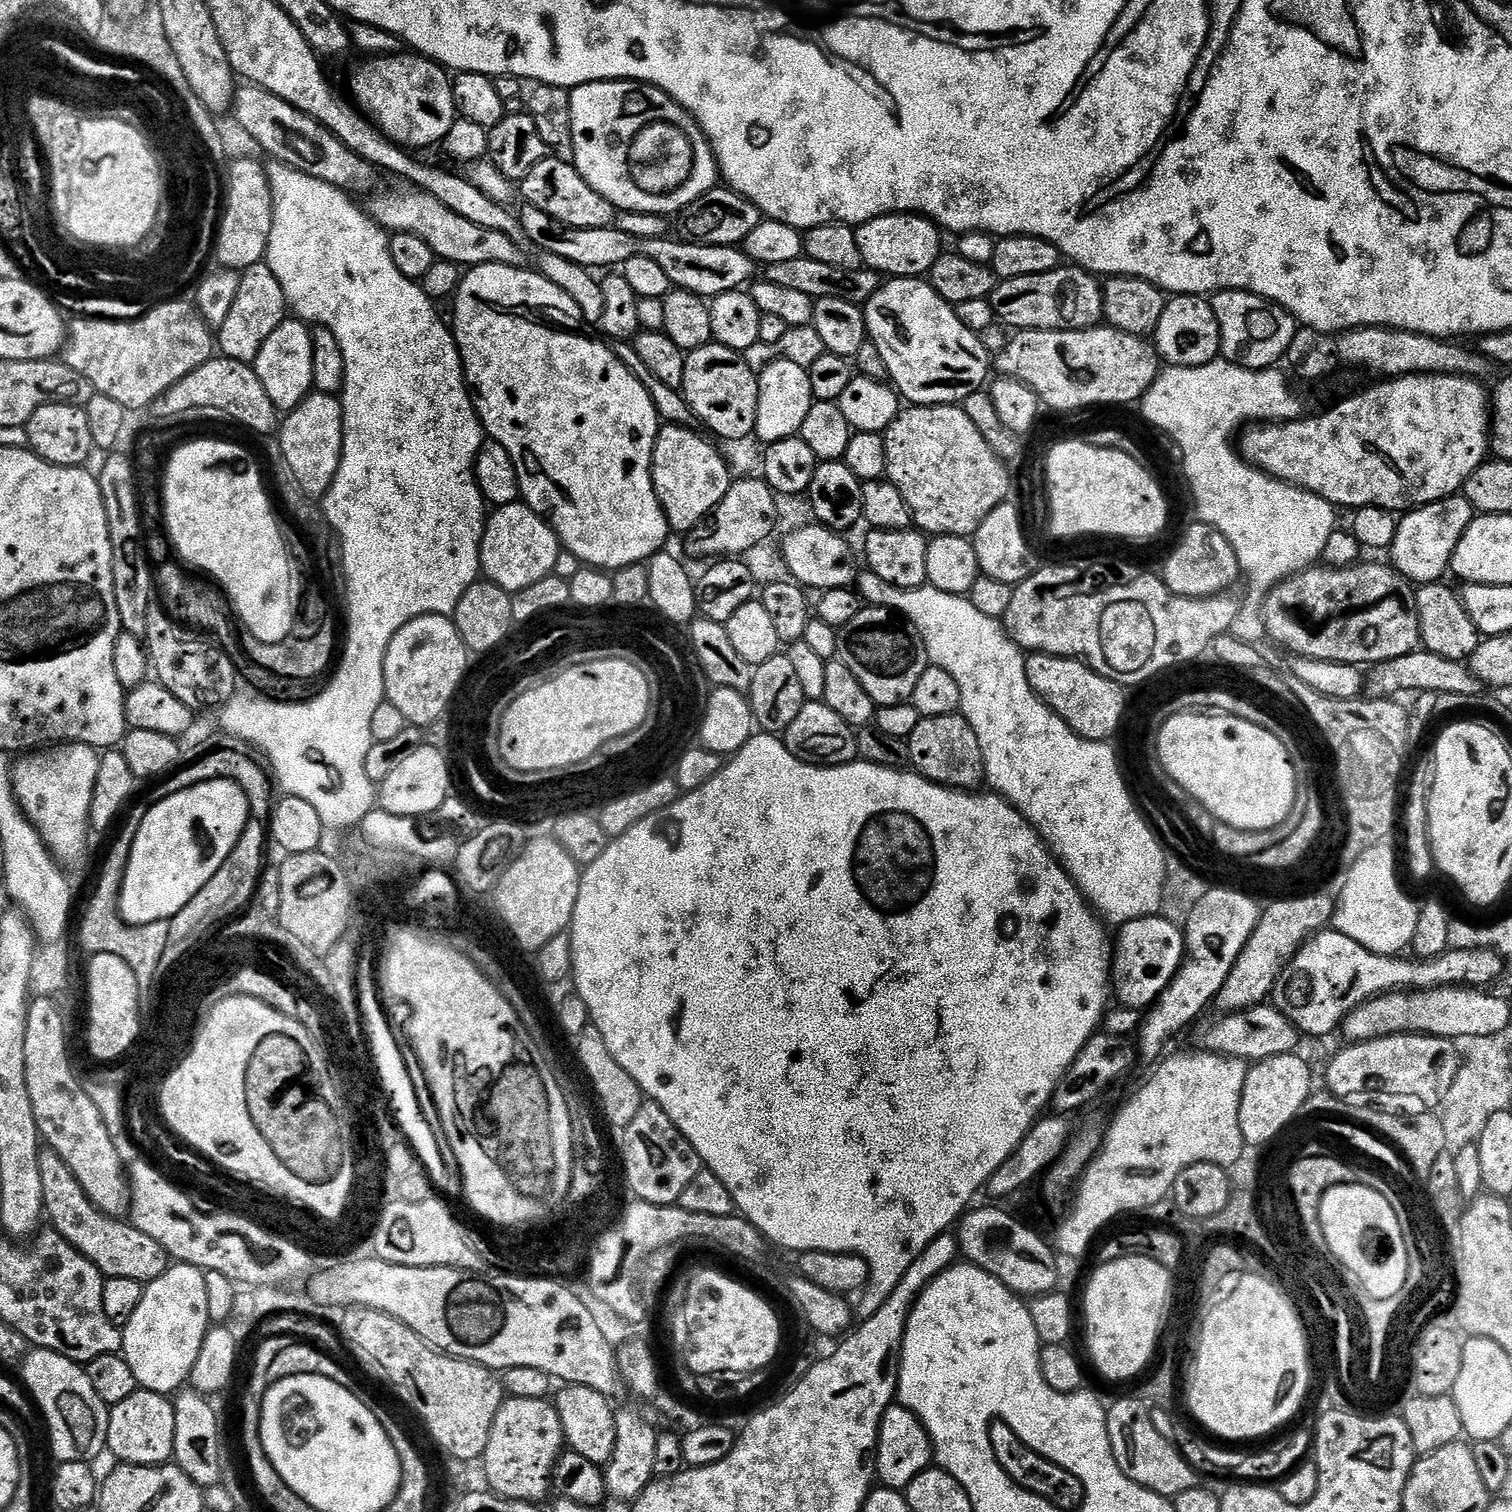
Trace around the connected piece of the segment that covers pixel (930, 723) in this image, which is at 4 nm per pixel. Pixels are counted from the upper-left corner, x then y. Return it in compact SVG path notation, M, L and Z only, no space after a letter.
M959 714L942 717L923 717L914 726L914 734L907 739L911 767L943 788L957 790L976 790L985 783L984 759L978 746L978 738L974 730L970 730L970 722Z

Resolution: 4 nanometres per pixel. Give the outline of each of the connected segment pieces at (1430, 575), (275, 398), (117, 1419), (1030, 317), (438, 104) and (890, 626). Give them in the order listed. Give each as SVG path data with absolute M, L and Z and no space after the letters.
M1463 494L1447 496L1433 504L1423 504L1399 517L1390 547L1391 563L1404 579L1413 585L1435 584L1443 572L1452 567L1452 555L1470 522L1474 519L1472 504Z
M285 318L278 330L274 330L274 334L262 342L262 350L258 350L254 367L258 382L262 382L277 413L287 414L297 408L313 391L314 350L309 325L299 318Z
M138 1390L123 1402L111 1405L108 1413L107 1451L113 1452L117 1461L138 1466L167 1464L174 1450L175 1403L157 1392Z
M1061 266L1046 274L999 281L990 299L997 321L1001 325L1009 324L1012 330L1029 332L1037 328L1051 332L1077 332L1097 327L1104 318L1101 281L1093 273L1075 266Z
M401 54L398 56L377 56L369 59L368 64L364 64L356 73L352 76L352 96L356 99L354 102L355 107L359 109L361 113L368 120L372 122L383 133L388 140L392 140L393 143L397 144L399 148L405 150L416 150L412 148L428 148L431 144L439 145L446 138L446 134L450 132L450 126L454 126L454 122L458 118L456 110L456 103L454 102L454 92L452 90L452 80L450 79L449 73L445 71L441 65L437 64L436 61L428 59L427 56L419 54Z
M875 606L861 607L858 618L846 622L836 633L836 655L862 682L866 694L878 706L894 706L911 701L918 680L929 668L926 646L912 623L899 612Z

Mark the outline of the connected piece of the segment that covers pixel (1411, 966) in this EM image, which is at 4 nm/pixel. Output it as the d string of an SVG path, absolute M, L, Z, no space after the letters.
M1323 930L1317 932L1312 938L1304 945L1303 948L1298 949L1294 954L1292 961L1286 965L1282 970L1282 974L1278 978L1278 982L1274 986L1272 995L1270 997L1270 1003L1273 1008L1276 1008L1282 1015L1293 1024L1301 1033L1304 1032L1308 1036L1328 1036L1332 1031L1339 1029L1343 1025L1344 1020L1347 1019L1348 1015L1356 1008L1367 1003L1368 1000L1374 999L1376 996L1384 996L1388 992L1402 992L1405 990L1411 990L1413 992L1425 992L1426 990L1434 990L1435 988L1454 988L1457 986L1467 986L1470 988L1478 988L1481 990L1487 989L1488 984L1492 984L1500 975L1503 974L1504 968L1506 968L1506 961L1499 951L1482 948L1482 949L1472 949L1472 950L1449 950L1443 952L1440 956L1435 956L1429 960L1421 960L1419 958L1411 958L1412 960L1407 960L1407 955L1395 955L1395 956L1384 956L1382 953L1375 953L1373 950L1368 950L1366 946L1359 945L1358 942L1354 941L1352 938L1346 938L1346 934L1335 930Z

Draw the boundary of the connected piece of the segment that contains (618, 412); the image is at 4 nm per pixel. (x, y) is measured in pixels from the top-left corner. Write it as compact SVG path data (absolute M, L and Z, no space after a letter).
M479 264L476 268L468 268L463 273L460 281L459 288L454 293L454 299L456 301L456 320L454 325L454 335L456 338L456 345L460 348L460 357L464 363L464 379L468 381L468 386L471 395L474 397L474 403L476 405L476 412L480 415L480 423L484 425L484 431L491 439L496 440L506 449L506 454L510 454L510 462L514 462L514 470L518 474L518 486L520 487L520 500L527 504L530 510L534 510L539 516L544 517L548 521L549 526L556 532L557 538L559 538L563 551L574 554L580 559L581 565L591 566L594 569L601 570L615 570L617 568L625 568L631 564L643 564L652 559L657 552L661 551L665 547L664 544L670 537L670 529L668 526L668 519L666 514L662 510L662 506L658 502L656 497L656 491L654 490L654 482L652 481L652 455L654 454L654 442L658 438L660 429L662 427L662 421L658 413L654 410L654 402L650 402L650 394L646 394L646 386L644 380L641 377L636 377L610 349L609 345L605 343L603 339L595 340L592 336L583 336L580 333L581 321L578 319L580 316L579 306L577 306L570 298L566 291L560 289L554 282L548 281L540 272L531 270L527 272L527 267L521 266L515 268L514 266L502 266L501 264Z

